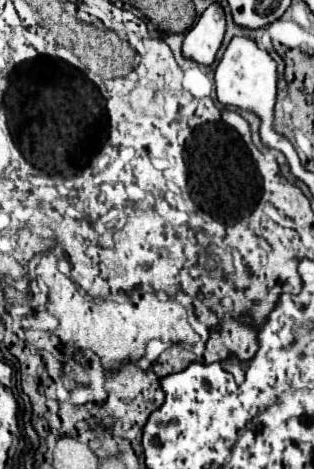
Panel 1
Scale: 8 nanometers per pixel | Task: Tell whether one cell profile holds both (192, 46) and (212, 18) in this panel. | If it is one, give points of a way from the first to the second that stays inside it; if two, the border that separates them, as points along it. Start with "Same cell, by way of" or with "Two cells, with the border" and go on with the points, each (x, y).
Same cell, by way of (206, 33)

